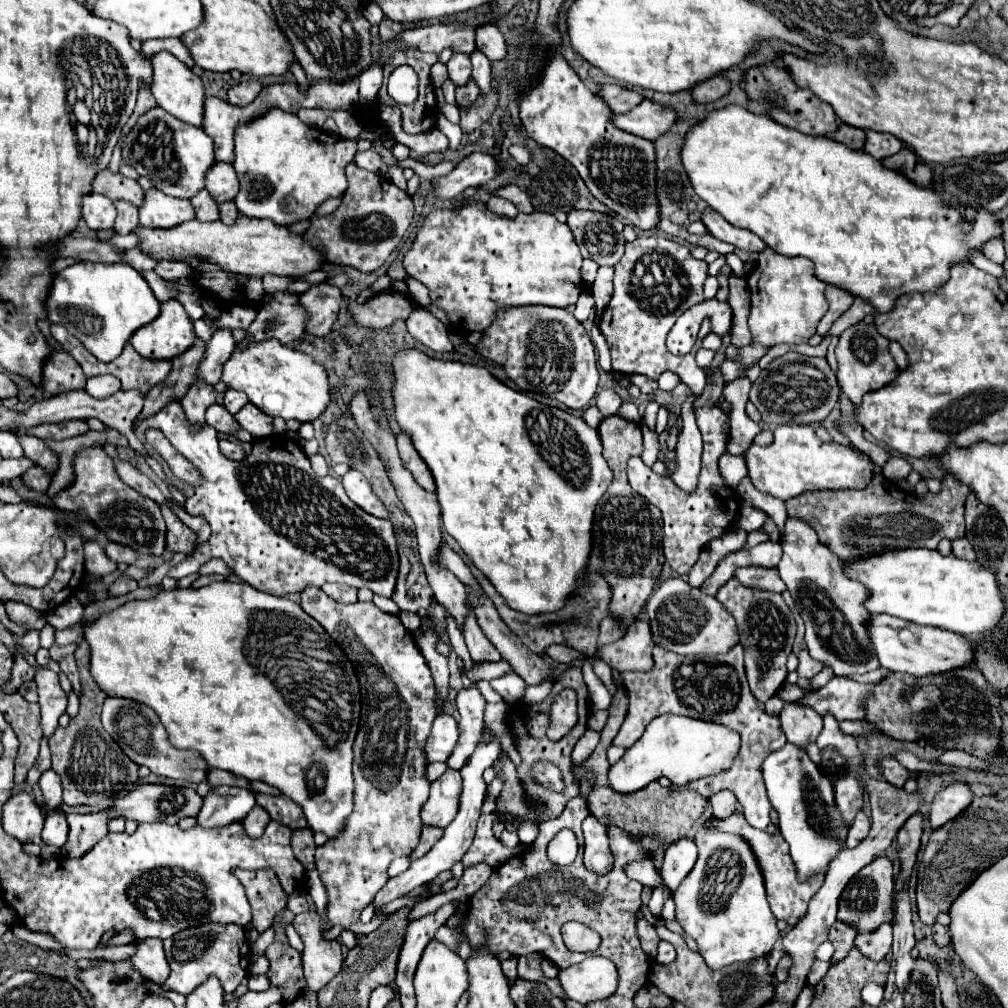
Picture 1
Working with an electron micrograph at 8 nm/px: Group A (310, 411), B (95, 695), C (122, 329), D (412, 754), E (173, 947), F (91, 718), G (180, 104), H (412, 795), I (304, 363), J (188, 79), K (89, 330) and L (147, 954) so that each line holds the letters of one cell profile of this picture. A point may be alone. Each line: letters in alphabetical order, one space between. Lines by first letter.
A I
B F
C K
D H
E
G J
L

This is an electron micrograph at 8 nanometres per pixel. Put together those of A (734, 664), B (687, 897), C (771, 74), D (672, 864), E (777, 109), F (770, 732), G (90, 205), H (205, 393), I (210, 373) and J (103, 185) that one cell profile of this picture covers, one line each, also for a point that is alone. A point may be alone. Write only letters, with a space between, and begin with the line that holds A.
A F
B
C E
D
G
H
I
J

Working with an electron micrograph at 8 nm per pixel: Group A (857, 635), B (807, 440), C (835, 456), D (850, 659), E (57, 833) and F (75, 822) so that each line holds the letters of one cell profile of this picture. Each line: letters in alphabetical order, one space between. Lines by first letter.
A D
B C
E
F

